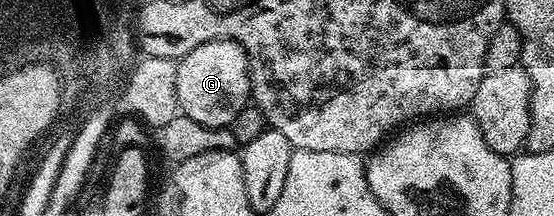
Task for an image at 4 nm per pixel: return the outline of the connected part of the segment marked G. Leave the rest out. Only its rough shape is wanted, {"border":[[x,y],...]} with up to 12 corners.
{"border":[[211,41],[179,58],[179,112],[211,129],[250,103],[248,52]]}

